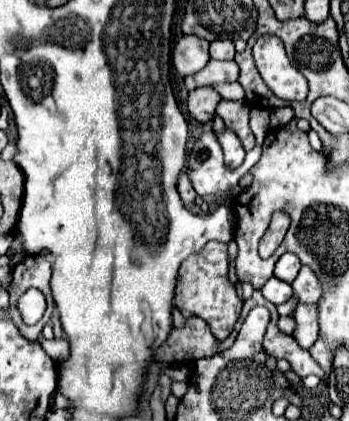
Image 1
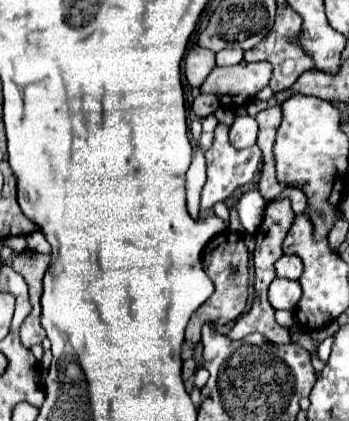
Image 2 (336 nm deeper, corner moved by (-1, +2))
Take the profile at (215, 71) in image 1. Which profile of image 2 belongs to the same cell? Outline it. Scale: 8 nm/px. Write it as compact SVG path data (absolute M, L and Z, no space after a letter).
M269 61L233 65L233 67L217 65L201 85L201 93L219 95L225 107L229 105L241 107L247 101L251 101L251 97L255 97L263 87L269 85L271 73L273 65Z

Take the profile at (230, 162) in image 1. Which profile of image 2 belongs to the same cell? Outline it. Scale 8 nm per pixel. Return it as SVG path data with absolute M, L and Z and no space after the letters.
M249 115L235 117L231 129L229 129L229 141L235 149L245 149L255 145L257 139L257 121Z

